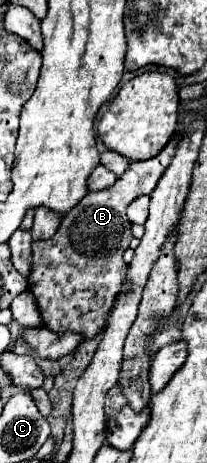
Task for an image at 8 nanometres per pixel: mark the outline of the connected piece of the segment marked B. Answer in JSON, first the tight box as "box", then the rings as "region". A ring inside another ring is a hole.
{"box":[29,135,177,339],"region":[[[177,135],[153,159],[131,161],[123,177],[109,189],[87,193],[59,225],[51,239],[33,241],[33,267],[29,275],[29,291],[37,301],[37,309],[47,329],[65,333],[79,331],[87,339],[99,335],[107,325],[107,315],[115,303],[121,283],[127,275],[123,253],[133,233],[125,209],[141,195],[151,195],[163,171],[171,163],[177,149]]]}

